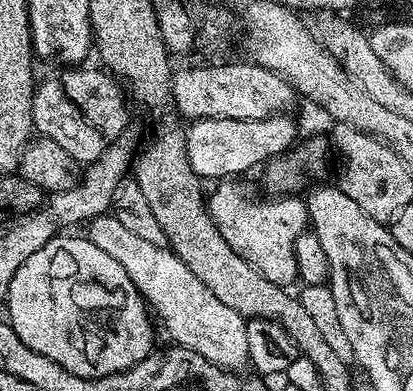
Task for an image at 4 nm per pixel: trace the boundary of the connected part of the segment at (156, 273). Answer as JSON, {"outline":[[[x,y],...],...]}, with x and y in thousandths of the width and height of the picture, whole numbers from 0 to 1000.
{"outline":[[[271,545],[213,563],[213,581],[211,609],[308,688],[308,708],[317,708],[368,798],[400,824],[426,885],[462,893],[482,903],[482,913],[501,913],[501,923],[545,949],[584,954],[593,936],[605,936],[596,816],[569,801],[569,790],[540,780],[540,770],[530,770],[530,760],[521,760],[521,749],[511,749],[511,739],[501,739],[501,729],[492,729],[453,678],[443,678],[421,642],[407,629],[387,632],[370,621],[363,606],[337,606],[337,596],[305,586]]]}

